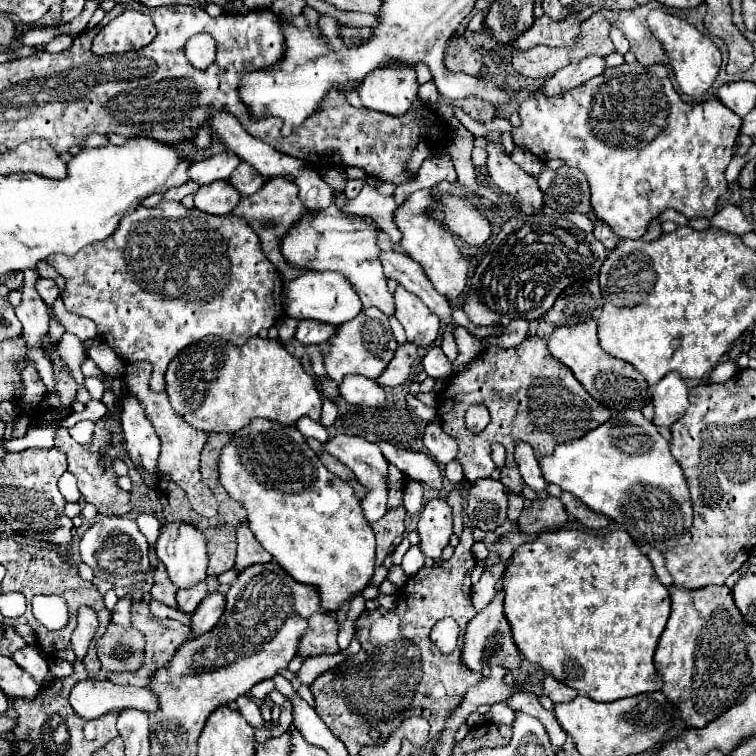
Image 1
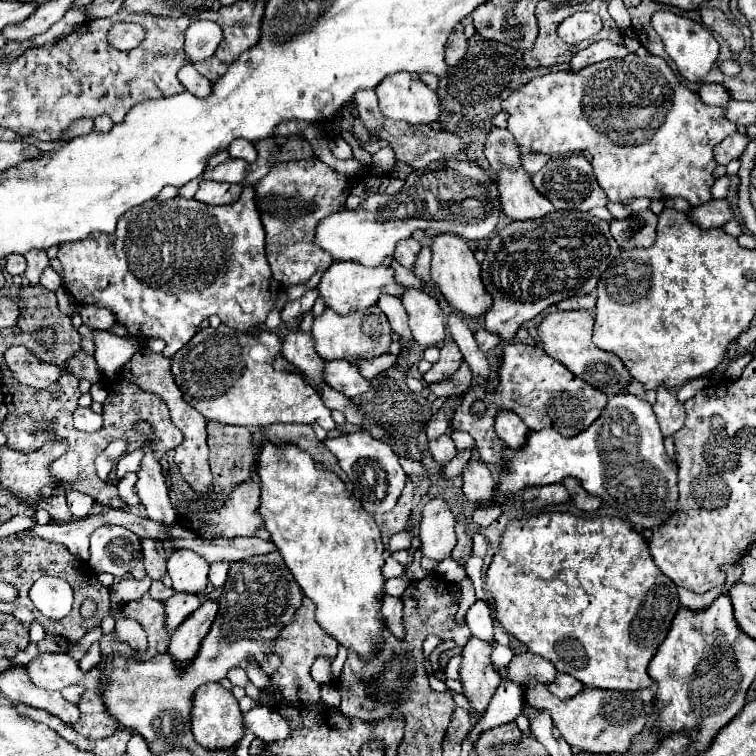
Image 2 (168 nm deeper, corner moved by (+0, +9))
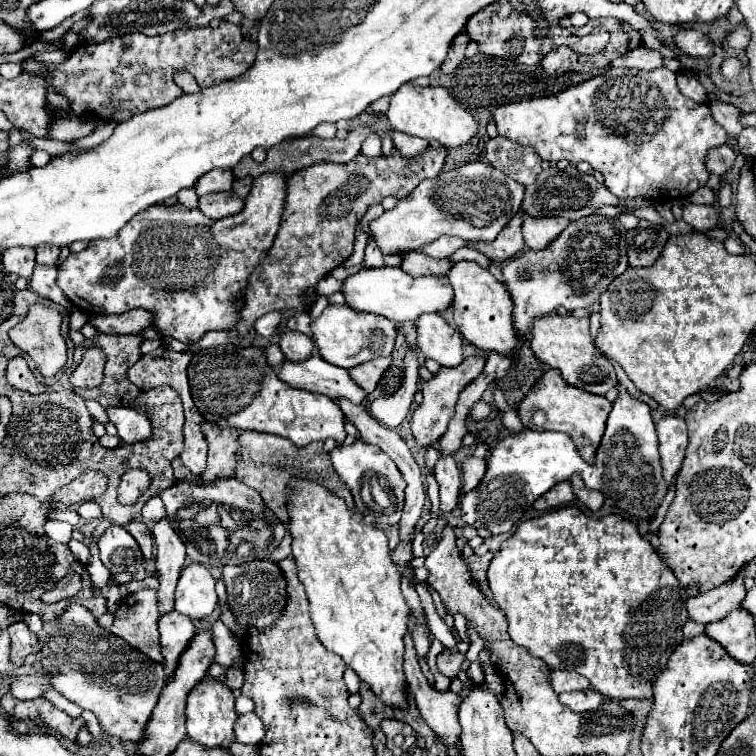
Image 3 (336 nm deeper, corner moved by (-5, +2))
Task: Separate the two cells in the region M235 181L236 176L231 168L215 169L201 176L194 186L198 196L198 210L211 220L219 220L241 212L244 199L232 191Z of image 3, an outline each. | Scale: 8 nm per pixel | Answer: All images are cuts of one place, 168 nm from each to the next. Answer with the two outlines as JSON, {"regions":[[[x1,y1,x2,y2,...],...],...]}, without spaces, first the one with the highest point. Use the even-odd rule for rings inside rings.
{"regions":[[[231,168,215,169,201,176,195,183,197,196,204,196,216,192,232,191,236,176]],[[233,191,216,192,198,197,198,210,211,220,234,216,241,212,243,207,244,199]]]}

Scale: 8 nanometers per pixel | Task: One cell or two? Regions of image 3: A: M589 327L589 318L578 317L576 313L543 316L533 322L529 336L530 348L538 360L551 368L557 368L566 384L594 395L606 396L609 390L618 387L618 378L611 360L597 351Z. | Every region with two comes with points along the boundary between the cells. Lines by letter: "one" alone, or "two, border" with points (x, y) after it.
A: one

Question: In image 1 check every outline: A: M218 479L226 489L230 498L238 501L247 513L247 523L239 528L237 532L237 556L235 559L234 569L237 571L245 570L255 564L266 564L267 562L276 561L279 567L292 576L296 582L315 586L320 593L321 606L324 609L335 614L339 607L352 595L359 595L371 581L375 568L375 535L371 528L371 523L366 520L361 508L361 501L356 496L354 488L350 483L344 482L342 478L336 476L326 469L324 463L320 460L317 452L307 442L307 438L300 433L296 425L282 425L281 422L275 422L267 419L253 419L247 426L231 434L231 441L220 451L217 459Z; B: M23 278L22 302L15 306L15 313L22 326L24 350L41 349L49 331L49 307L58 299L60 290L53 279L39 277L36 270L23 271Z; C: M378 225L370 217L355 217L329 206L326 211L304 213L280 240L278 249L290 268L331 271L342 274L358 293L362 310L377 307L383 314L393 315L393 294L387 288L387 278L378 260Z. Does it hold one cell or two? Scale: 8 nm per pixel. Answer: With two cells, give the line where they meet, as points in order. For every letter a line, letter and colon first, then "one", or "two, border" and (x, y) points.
A: two, border (247, 523), (247, 527), (255, 539), (272, 556), (273, 560)
B: two, border (38, 276), (34, 282), (34, 288), (48, 307)
C: one

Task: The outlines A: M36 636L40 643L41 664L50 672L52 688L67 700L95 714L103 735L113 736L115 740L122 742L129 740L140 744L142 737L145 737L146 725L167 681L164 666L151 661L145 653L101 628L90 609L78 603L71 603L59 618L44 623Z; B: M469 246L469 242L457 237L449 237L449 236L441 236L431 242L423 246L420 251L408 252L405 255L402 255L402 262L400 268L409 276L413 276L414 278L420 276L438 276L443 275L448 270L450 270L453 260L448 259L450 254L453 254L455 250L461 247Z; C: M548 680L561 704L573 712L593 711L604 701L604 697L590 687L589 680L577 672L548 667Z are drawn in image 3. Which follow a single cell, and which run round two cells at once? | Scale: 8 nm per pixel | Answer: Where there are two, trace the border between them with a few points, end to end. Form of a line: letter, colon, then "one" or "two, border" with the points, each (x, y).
A: one
B: two, border (420, 251), (432, 257), (447, 259)
C: two, border (590, 687), (562, 691), (558, 695)

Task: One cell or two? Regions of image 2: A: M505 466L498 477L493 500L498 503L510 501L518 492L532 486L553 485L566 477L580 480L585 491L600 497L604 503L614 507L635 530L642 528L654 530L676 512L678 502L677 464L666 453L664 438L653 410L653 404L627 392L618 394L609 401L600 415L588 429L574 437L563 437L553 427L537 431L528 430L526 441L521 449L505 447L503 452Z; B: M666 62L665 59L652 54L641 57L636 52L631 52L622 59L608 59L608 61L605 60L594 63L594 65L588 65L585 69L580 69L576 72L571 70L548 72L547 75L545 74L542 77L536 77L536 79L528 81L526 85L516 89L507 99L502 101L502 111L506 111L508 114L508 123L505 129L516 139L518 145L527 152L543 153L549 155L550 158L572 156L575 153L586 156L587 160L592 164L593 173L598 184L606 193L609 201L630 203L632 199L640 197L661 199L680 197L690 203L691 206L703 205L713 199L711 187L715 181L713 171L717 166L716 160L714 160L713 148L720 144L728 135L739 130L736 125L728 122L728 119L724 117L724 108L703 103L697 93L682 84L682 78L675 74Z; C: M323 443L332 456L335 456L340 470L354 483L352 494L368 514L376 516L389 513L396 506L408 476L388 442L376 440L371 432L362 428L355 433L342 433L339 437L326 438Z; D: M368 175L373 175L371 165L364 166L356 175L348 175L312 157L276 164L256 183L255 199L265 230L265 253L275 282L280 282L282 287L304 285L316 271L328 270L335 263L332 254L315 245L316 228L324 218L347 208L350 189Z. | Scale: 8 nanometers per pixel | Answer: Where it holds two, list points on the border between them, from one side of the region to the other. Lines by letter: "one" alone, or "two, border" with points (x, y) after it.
A: one
B: one
C: one
D: one

